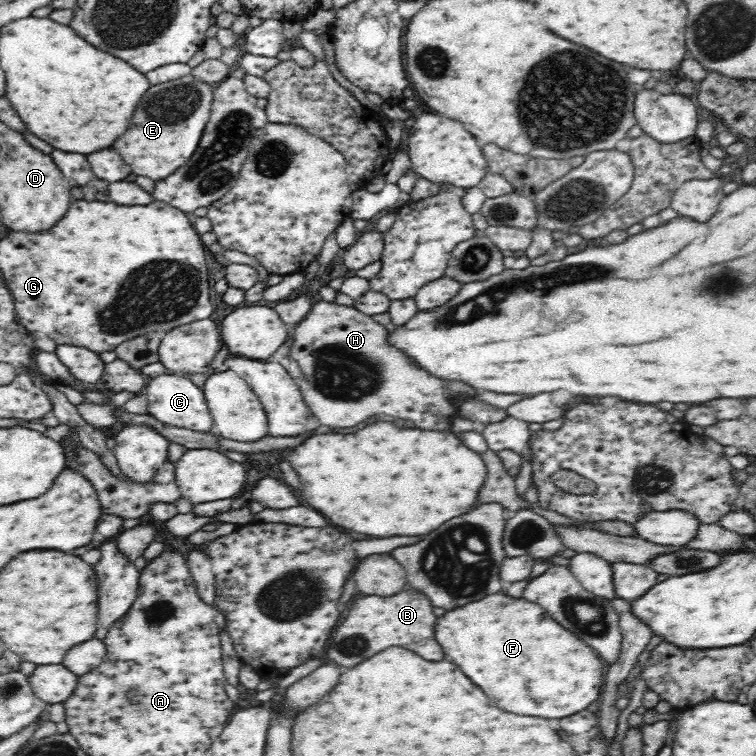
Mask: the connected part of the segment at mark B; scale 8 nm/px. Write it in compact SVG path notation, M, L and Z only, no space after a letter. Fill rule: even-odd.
M416 590L394 594L388 598L364 596L358 598L348 608L348 616L336 626L326 654L338 666L350 668L386 650L388 646L404 646L426 660L440 662L444 658L444 652L434 638L434 624L436 624L436 616L432 614L432 606L428 598Z

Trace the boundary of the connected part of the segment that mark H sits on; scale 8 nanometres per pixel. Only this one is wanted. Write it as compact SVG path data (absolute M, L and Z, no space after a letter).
M318 301L312 305L310 312L291 328L294 334L294 342L292 342L292 348L290 348L290 354L288 355L298 363L302 371L301 376L295 381L300 387L300 392L302 393L302 397L304 397L304 401L306 401L306 405L308 405L312 414L318 418L320 425L324 424L324 426L332 426L332 428L348 428L348 426L360 424L362 420L366 420L366 418L370 418L370 416L374 416L374 414L388 414L388 416L392 416L392 418L410 420L410 422L414 422L416 428L426 428L426 430L450 430L451 420L456 416L454 406L452 406L452 402L450 402L450 396L470 396L470 390L472 390L472 388L470 388L468 384L464 384L464 382L448 382L448 380L436 378L436 376L428 374L424 368L416 366L416 362L412 362L402 349L398 349L398 347L394 347L388 343L389 328L387 326L376 323L371 316L360 312L360 310L354 306L350 307L338 305L335 302Z

